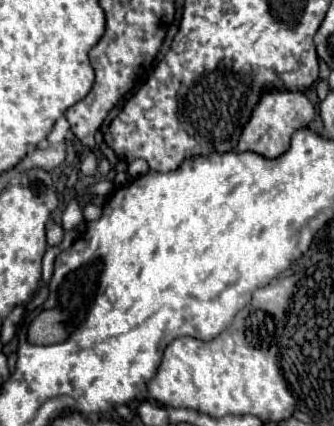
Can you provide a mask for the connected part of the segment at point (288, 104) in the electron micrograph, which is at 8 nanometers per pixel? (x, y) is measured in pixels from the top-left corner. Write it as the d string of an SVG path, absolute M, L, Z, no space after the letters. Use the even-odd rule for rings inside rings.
M268 90L258 108L254 108L254 116L250 118L250 124L246 124L240 142L238 152L256 152L264 158L278 158L290 148L290 138L296 130L308 128L316 118L316 110L310 104L310 100L302 92L274 92Z

